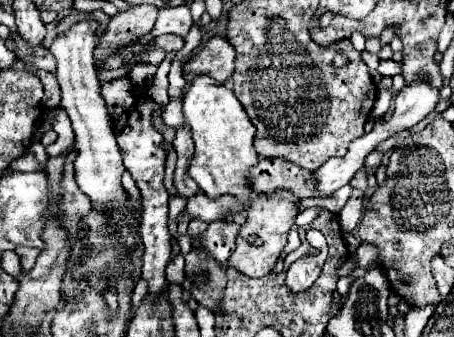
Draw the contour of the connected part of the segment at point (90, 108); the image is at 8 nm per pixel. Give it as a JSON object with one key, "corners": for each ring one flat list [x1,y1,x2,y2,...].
{"corners":[[88,18,80,20,66,32,58,34,50,50,58,62,56,78,62,90,60,106,66,110,76,134,76,150,78,150,78,156,74,160,76,184,90,198,94,206,110,210,110,208,122,208,122,204,126,202,126,190,122,188,122,174,126,168,122,164,122,154,116,144,116,134,112,132,112,122,106,110,106,102,100,96,98,72,92,64,92,52,96,48,96,30,98,30,96,20]]}

